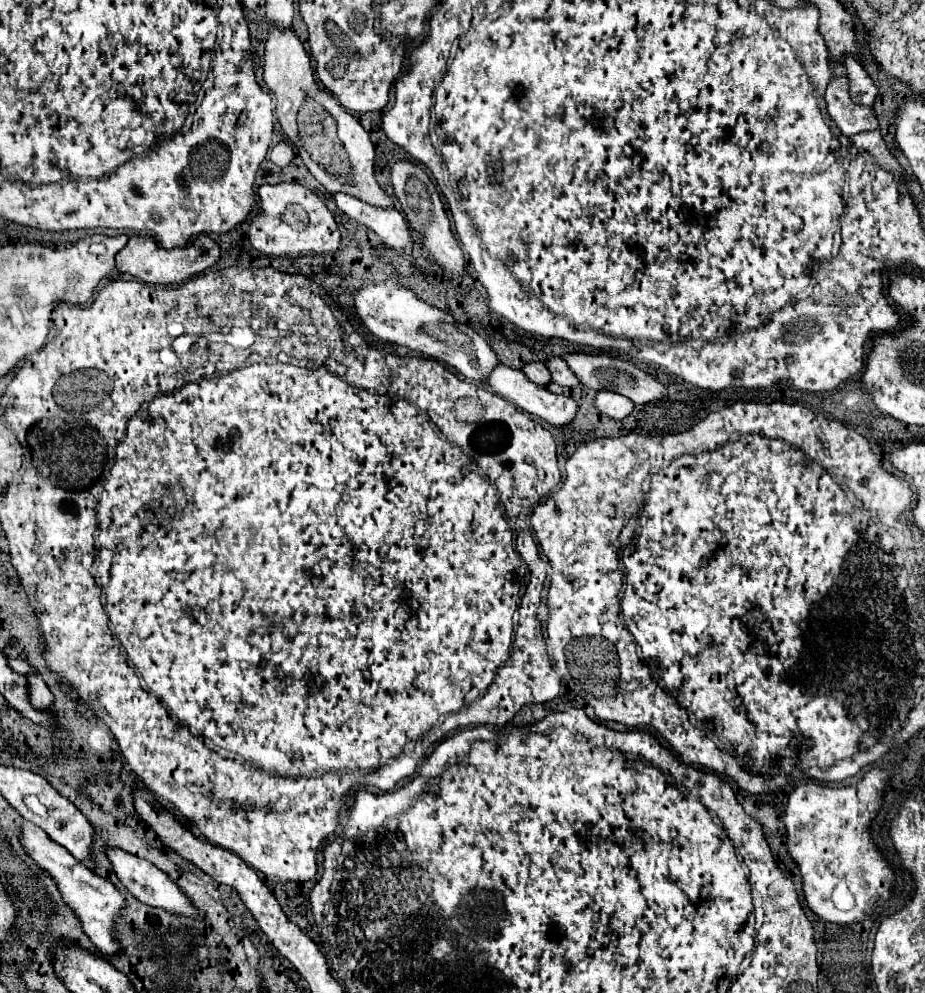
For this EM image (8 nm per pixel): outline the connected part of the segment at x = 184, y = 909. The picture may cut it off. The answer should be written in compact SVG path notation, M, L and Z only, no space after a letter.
M107 846L105 848L105 854L111 862L111 870L113 874L119 878L119 882L143 904L147 906L155 906L155 908L163 908L167 912L173 912L173 914L185 914L185 916L191 916L195 918L197 912L191 904L191 900L187 900L181 892L181 888L165 874L165 872L159 872L159 868L155 868L151 862L143 860L143 858L137 858L137 856L131 856L129 852L121 850L121 848L111 848Z

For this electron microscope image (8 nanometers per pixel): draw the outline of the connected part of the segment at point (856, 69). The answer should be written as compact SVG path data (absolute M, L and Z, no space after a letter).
M847 58L847 72L849 72L849 80L851 80L851 98L855 104L863 104L863 106L873 106L875 98L877 98L877 86L873 84L873 80L869 78L869 74L865 72L865 68L855 60L855 58Z

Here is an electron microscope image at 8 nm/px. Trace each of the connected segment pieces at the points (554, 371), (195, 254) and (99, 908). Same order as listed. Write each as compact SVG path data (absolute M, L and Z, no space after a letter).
M551 358L547 362L547 368L551 370L551 376L553 376L555 384L567 386L567 388L573 388L573 386L579 384L579 378L571 372L571 368L567 366L567 362L563 358Z
M205 234L197 236L193 240L193 244L185 246L185 248L173 248L173 250L161 248L153 236L131 236L127 246L115 254L117 270L129 272L135 278L139 278L141 282L159 284L159 286L171 286L185 278L191 278L191 276L199 274L201 270L213 266L217 260L219 260L219 246Z
M27 820L21 822L21 846L25 848L27 856L33 858L33 862L55 880L63 902L75 912L75 916L81 922L83 932L97 946L97 950L103 954L119 952L121 950L119 944L111 938L111 926L125 906L121 892L107 878L101 878L89 868L85 868L83 864L79 864L79 860L75 860L63 846L55 844L41 828L35 828L35 824Z

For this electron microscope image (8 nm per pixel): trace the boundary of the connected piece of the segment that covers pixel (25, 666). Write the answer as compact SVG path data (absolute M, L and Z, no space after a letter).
M8 656L9 665L13 670L15 670L19 674L37 674L37 668L35 666L31 666L29 662L24 661L21 658L12 658Z

